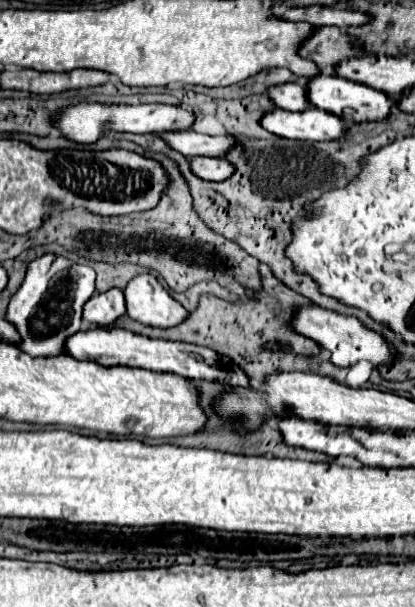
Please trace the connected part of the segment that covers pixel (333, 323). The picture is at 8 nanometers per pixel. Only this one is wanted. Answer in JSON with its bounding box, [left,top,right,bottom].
[293,306,395,366]

